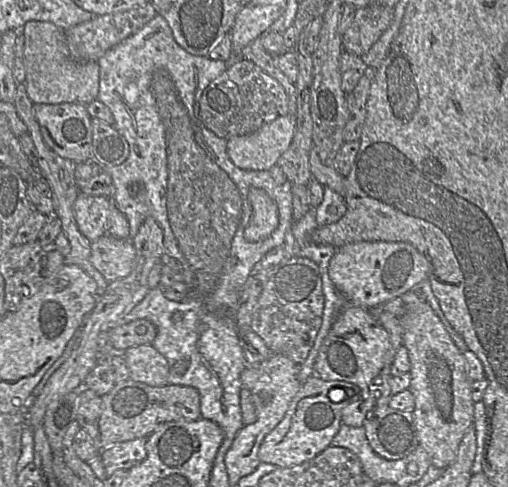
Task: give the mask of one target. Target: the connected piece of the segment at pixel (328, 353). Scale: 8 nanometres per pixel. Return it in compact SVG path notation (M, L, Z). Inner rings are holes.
M347 306L333 322L324 338L313 365L313 374L322 380L352 383L360 389L360 399L342 409L341 423L361 427L370 409L377 385L375 380L384 367L384 356L389 349L389 336L379 319L368 309Z

